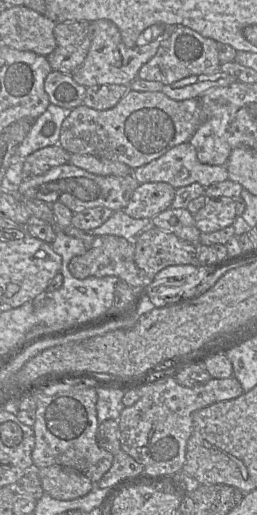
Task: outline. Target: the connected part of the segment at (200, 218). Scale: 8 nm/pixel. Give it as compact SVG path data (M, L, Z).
M230 197L207 198L205 205L194 214L195 225L201 233L233 225L236 217L235 202Z

